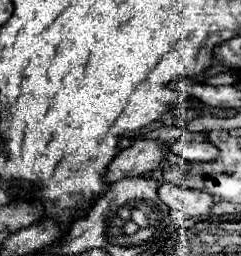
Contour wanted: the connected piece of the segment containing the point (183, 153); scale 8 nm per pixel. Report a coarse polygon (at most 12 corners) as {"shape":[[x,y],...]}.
{"shape":[[187,138],[171,150],[185,162],[211,162],[219,152],[209,142]]}

